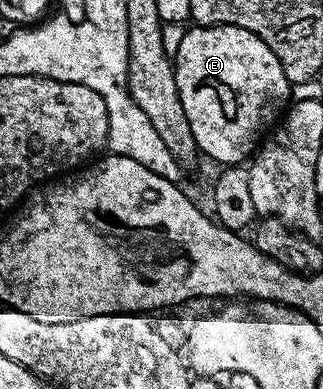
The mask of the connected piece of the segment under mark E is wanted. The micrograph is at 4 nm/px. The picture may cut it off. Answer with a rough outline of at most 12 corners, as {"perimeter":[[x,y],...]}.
{"perimeter":[[190,26],[173,53],[199,153],[255,155],[291,99],[240,26]]}

